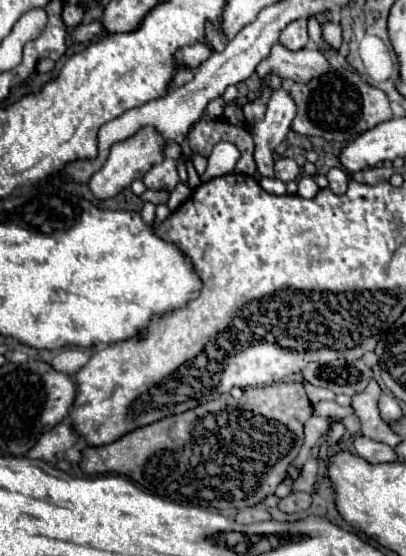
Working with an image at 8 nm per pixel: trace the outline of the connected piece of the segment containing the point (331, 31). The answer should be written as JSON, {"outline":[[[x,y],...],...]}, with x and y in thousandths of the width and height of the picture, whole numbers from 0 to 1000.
{"outline":[[[803,40],[793,47],[793,61],[798,61],[798,72],[818,86],[837,86],[837,79],[842,79],[842,58],[837,58],[837,43],[833,40]]]}

